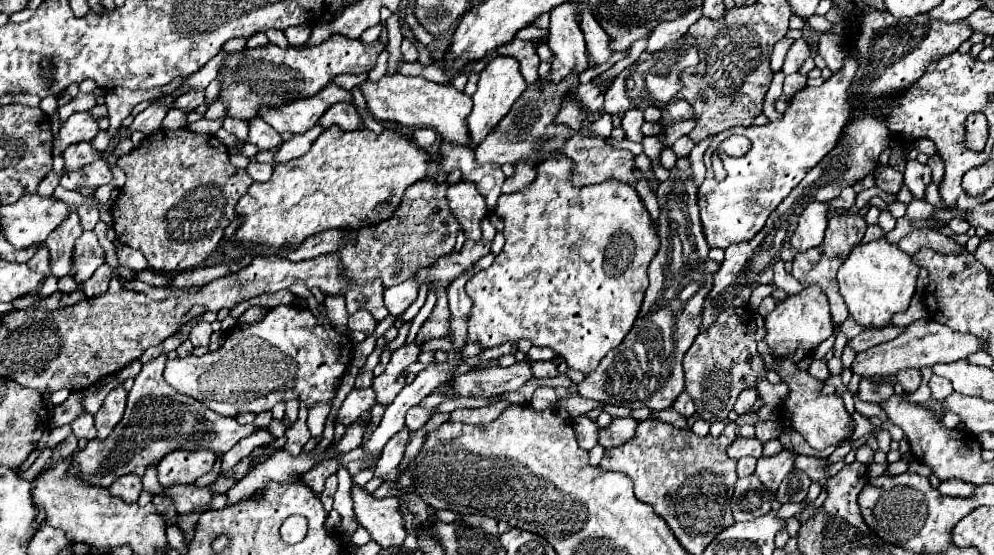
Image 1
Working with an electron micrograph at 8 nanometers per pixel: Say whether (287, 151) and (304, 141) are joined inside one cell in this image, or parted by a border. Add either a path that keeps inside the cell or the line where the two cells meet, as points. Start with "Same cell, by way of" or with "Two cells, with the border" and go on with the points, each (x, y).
Same cell, by way of (295, 148)

